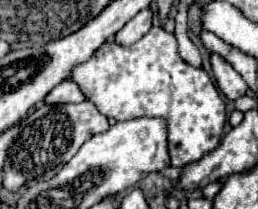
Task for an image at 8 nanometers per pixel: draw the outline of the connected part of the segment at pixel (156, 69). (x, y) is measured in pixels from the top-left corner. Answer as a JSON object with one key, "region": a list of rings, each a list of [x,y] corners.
{"region":[[[151,27],[137,43],[123,47],[105,41],[89,61],[71,69],[69,81],[75,81],[85,99],[105,117],[127,121],[135,117],[161,117],[167,121],[167,151],[171,167],[183,167],[197,161],[205,151],[213,151],[223,137],[225,103],[203,69],[185,63],[177,53],[177,39],[163,27]]]}

